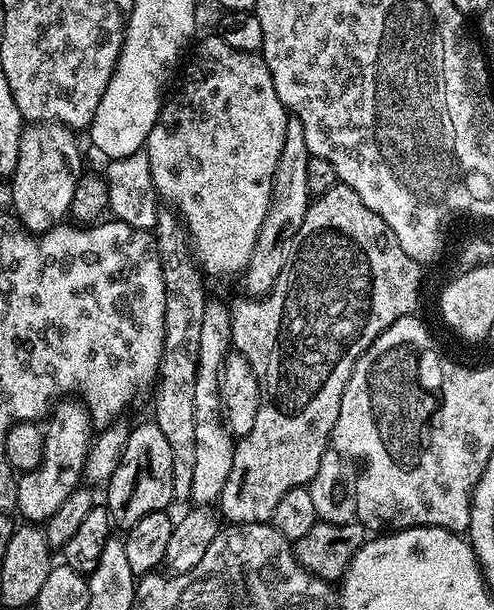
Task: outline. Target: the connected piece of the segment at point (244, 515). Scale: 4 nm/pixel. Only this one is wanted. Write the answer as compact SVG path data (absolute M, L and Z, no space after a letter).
M336 185L316 196L307 209L307 217L303 217L303 225L299 225L299 233L295 233L295 241L291 245L291 257L287 257L287 265L283 265L283 273L279 273L279 281L265 295L260 297L241 297L231 307L231 347L234 352L243 356L250 363L255 377L258 379L260 399L258 412L253 420L253 427L236 440L233 448L233 464L231 473L227 473L227 485L223 485L223 493L219 500L219 508L233 525L242 523L269 523L275 513L275 505L279 505L279 497L287 493L287 489L304 487L312 481L315 473L319 473L319 461L323 461L323 453L330 450L335 421L339 417L339 405L343 397L343 389L347 389L347 381L359 361L359 357L395 321L405 315L414 314L418 309L417 298L421 295L422 264L416 263L407 253L403 253L403 245L395 237L393 230L363 201L359 201L359 193L350 187Z

